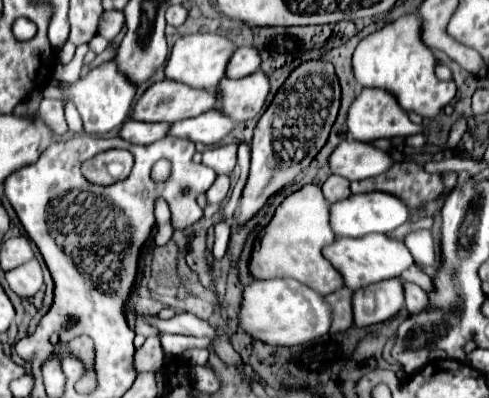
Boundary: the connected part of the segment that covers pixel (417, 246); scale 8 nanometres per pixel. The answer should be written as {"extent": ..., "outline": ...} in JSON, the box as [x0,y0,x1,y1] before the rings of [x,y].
{"extent":[404,229,434,269],"outline":[[[424,229],[412,231],[404,237],[404,243],[414,257],[414,263],[420,269],[434,263],[434,245],[432,245],[432,235],[428,231],[424,231]]]}

